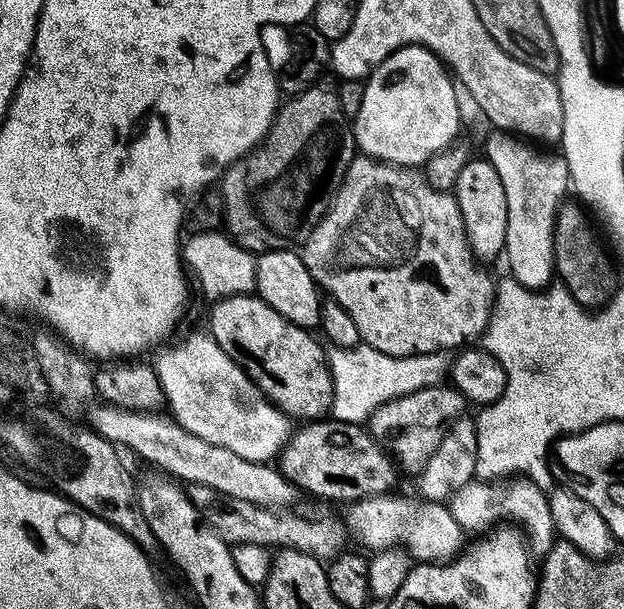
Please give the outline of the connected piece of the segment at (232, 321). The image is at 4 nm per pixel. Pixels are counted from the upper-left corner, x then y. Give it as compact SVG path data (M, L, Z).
M255 293L220 298L210 307L207 333L289 419L320 420L331 411L332 373L325 347L316 343L311 329L286 320Z

